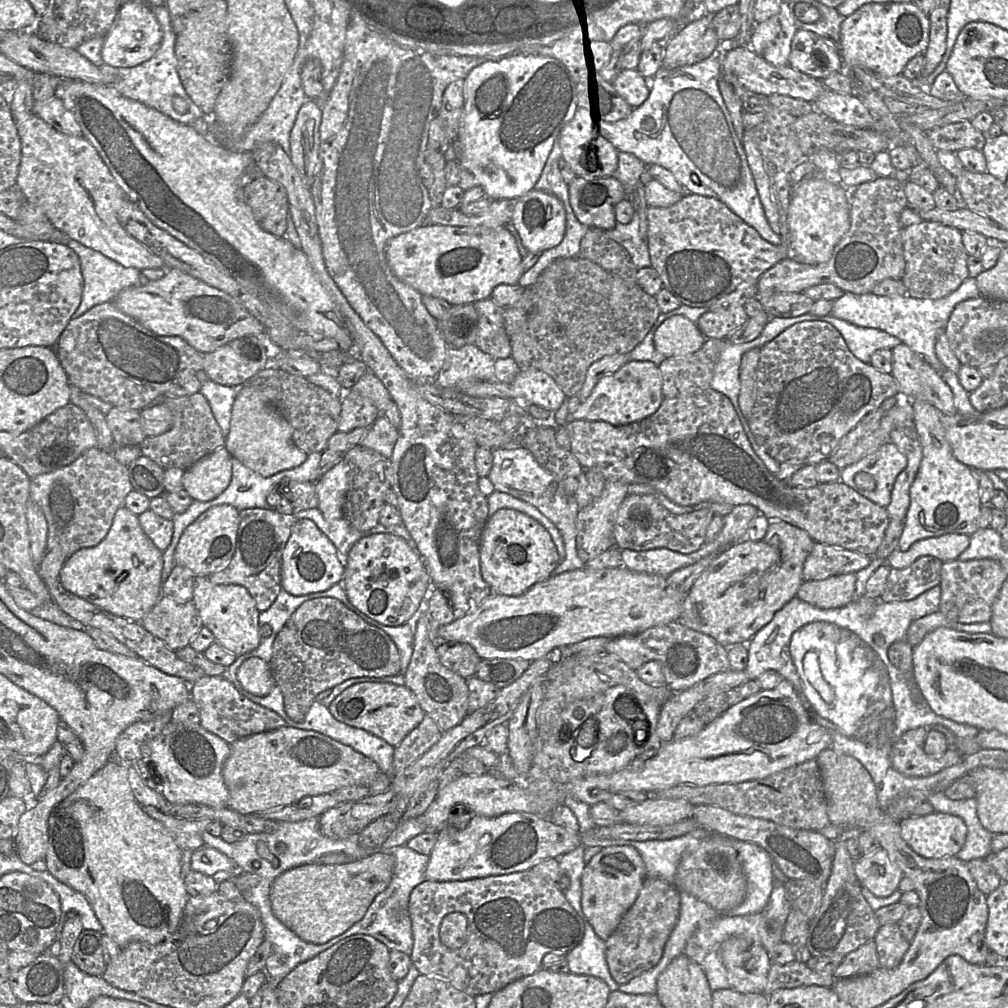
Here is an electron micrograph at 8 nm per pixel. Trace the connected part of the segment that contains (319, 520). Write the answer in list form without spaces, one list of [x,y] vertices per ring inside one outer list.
[[[317,508],[294,510],[297,519],[311,519],[317,527],[331,540],[341,556],[346,556],[350,548],[362,537],[375,533],[388,532],[388,527],[378,523],[367,531],[359,531],[344,518],[327,520]]]

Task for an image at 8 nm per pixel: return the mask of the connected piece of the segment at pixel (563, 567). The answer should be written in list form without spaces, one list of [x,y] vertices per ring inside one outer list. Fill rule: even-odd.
[[[522,446],[497,448],[492,450],[492,454],[493,465],[487,477],[493,483],[495,490],[507,493],[536,507],[557,527],[562,535],[565,557],[551,576],[585,567],[586,564],[579,558],[576,550],[576,519],[580,509],[575,495],[566,495],[555,476],[543,468],[532,453]]]

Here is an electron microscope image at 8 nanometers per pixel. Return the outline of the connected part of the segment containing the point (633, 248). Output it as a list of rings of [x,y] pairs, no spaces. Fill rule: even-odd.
[[[634,211],[634,216],[628,224],[617,222],[613,229],[604,233],[629,253],[637,269],[642,269],[651,267],[651,260],[647,242],[639,234],[639,226],[639,215]]]

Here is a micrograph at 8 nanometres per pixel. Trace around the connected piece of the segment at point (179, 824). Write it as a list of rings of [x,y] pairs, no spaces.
[[[142,806],[143,811],[151,818],[161,822],[172,834],[182,855],[182,875],[192,870],[191,856],[195,850],[204,845],[202,833],[210,823],[209,819],[183,819],[163,813],[154,806]]]

